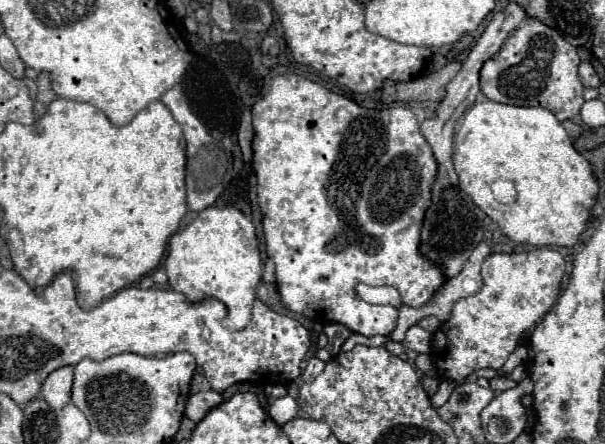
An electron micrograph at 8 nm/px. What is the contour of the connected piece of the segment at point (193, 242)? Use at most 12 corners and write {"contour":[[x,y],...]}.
{"contour":[[209,206],[171,236],[165,272],[187,302],[251,320],[263,274],[253,222]]}

